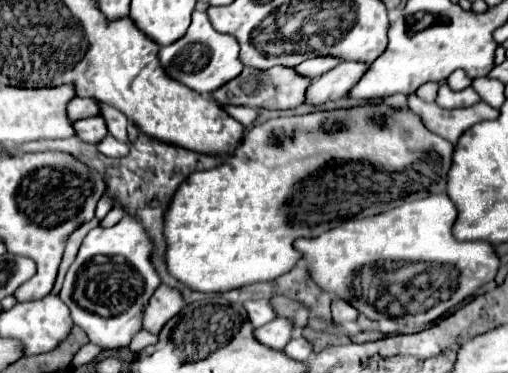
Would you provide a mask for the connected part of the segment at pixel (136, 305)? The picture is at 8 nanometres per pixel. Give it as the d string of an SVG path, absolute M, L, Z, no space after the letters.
M123 216L121 222L111 228L99 226L85 236L75 262L67 270L61 288L61 300L69 306L73 322L87 332L91 342L103 348L121 348L121 346L129 346L133 336L141 332L141 316L145 312L145 306L149 304L149 298L161 284L161 278L151 262L153 248L155 248L153 242L149 242L149 236L141 230L141 222L129 216Z

